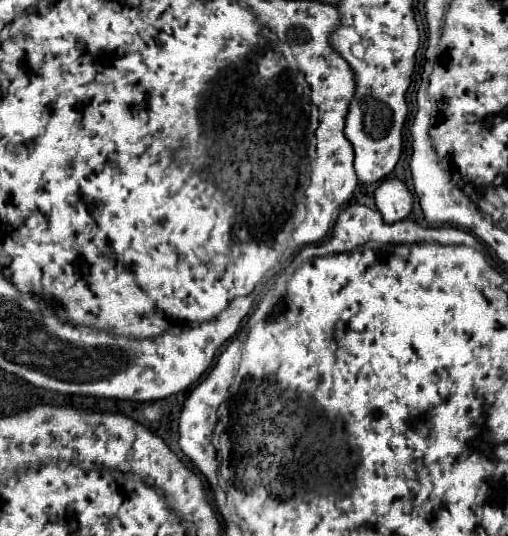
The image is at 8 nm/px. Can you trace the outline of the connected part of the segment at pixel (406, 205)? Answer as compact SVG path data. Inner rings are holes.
M385 179L375 189L377 209L381 211L387 223L405 219L413 209L413 195L409 193L407 185L399 179Z

